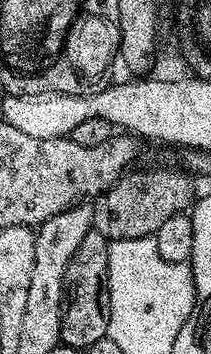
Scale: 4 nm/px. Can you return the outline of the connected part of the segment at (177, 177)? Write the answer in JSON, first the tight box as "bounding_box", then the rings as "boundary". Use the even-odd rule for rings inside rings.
{"bounding_box":[104,169,192,239],"boundary":[[[154,169],[151,173],[134,172],[127,172],[104,194],[106,209],[111,217],[108,233],[114,239],[153,237],[161,225],[172,219],[172,215],[183,212],[192,201],[191,178],[185,172],[173,173],[170,169]]]}

